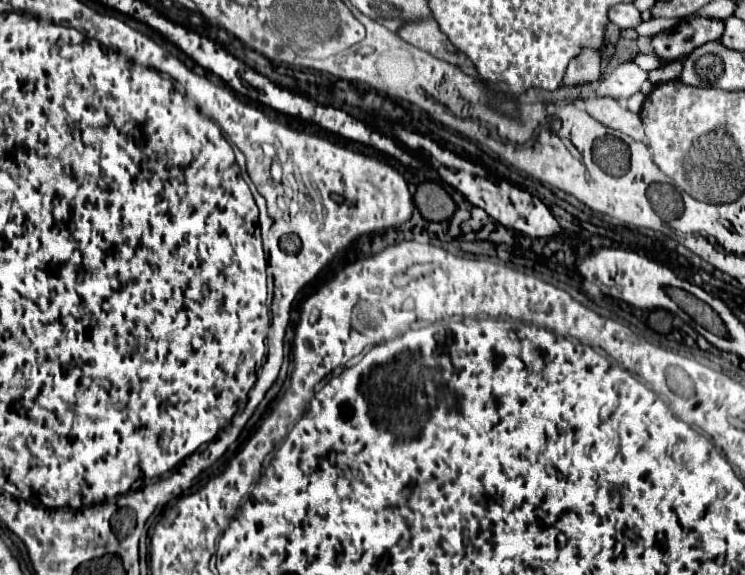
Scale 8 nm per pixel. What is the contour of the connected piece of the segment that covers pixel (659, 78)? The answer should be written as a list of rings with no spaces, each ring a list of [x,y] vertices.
[[[674,61],[662,68],[649,71],[649,78],[653,84],[659,84],[669,80],[677,79],[683,69],[683,63],[680,61]]]

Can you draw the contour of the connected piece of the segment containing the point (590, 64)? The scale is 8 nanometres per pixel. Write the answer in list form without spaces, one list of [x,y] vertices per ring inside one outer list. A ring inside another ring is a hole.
[[[583,51],[575,57],[563,77],[563,85],[595,83],[601,77],[601,55],[597,51]]]

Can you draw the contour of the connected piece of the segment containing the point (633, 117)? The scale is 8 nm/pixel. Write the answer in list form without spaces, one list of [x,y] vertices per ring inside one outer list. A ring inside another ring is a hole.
[[[597,97],[597,99],[585,99],[583,107],[591,117],[601,121],[605,127],[617,129],[617,131],[633,137],[635,141],[643,141],[645,133],[643,133],[641,117],[637,113],[631,113],[629,109],[621,107],[619,101],[615,101],[611,97]]]

